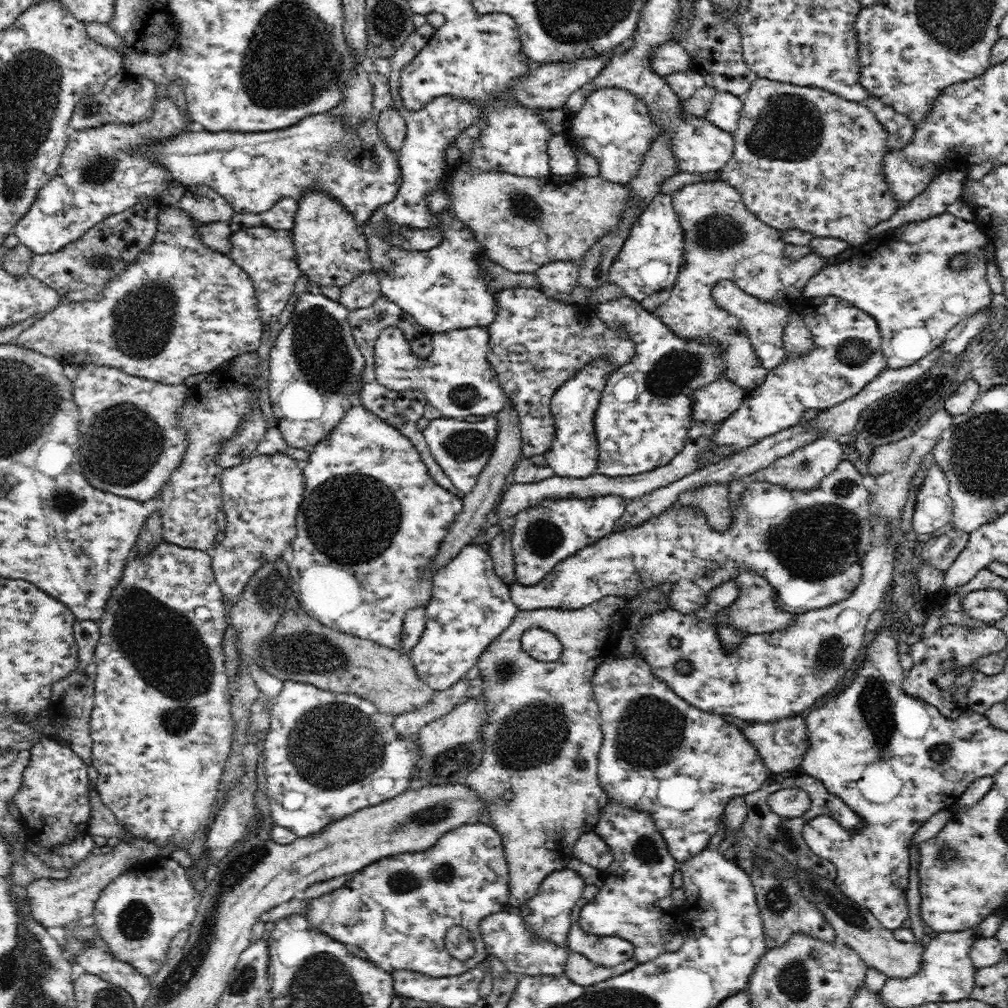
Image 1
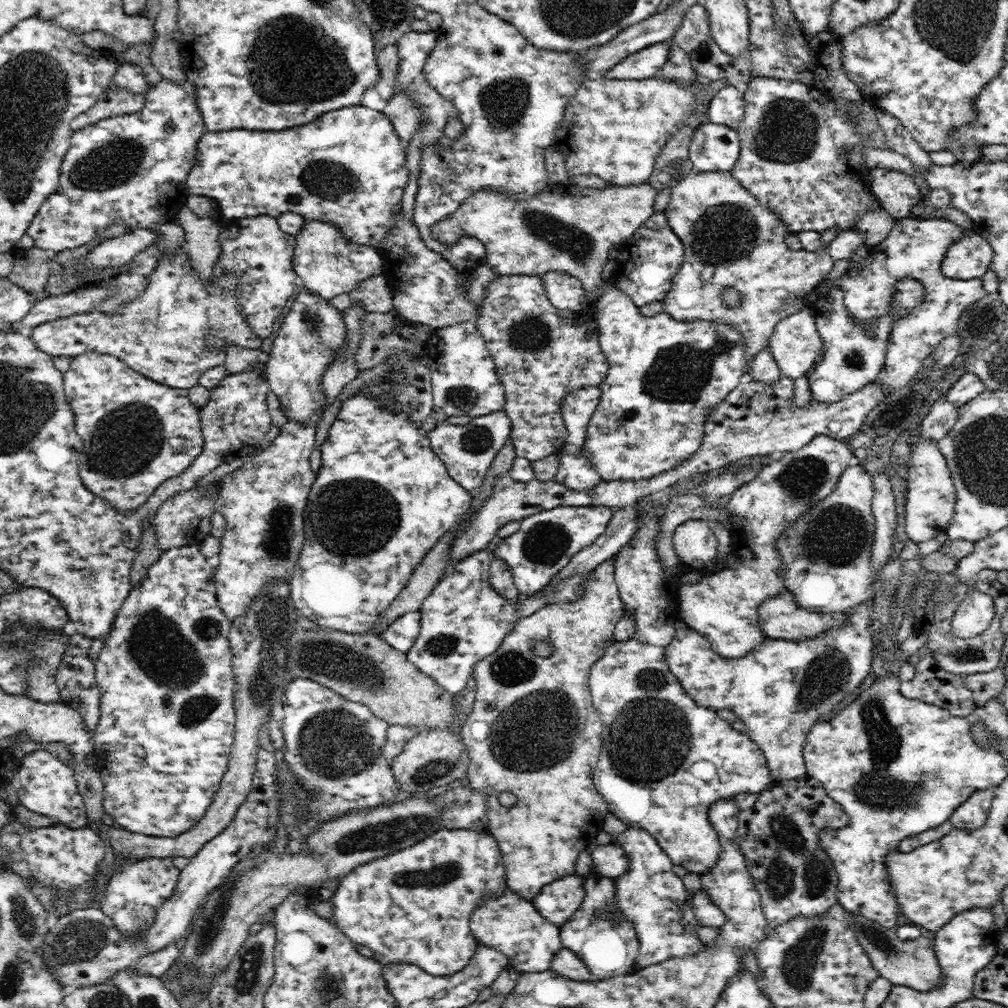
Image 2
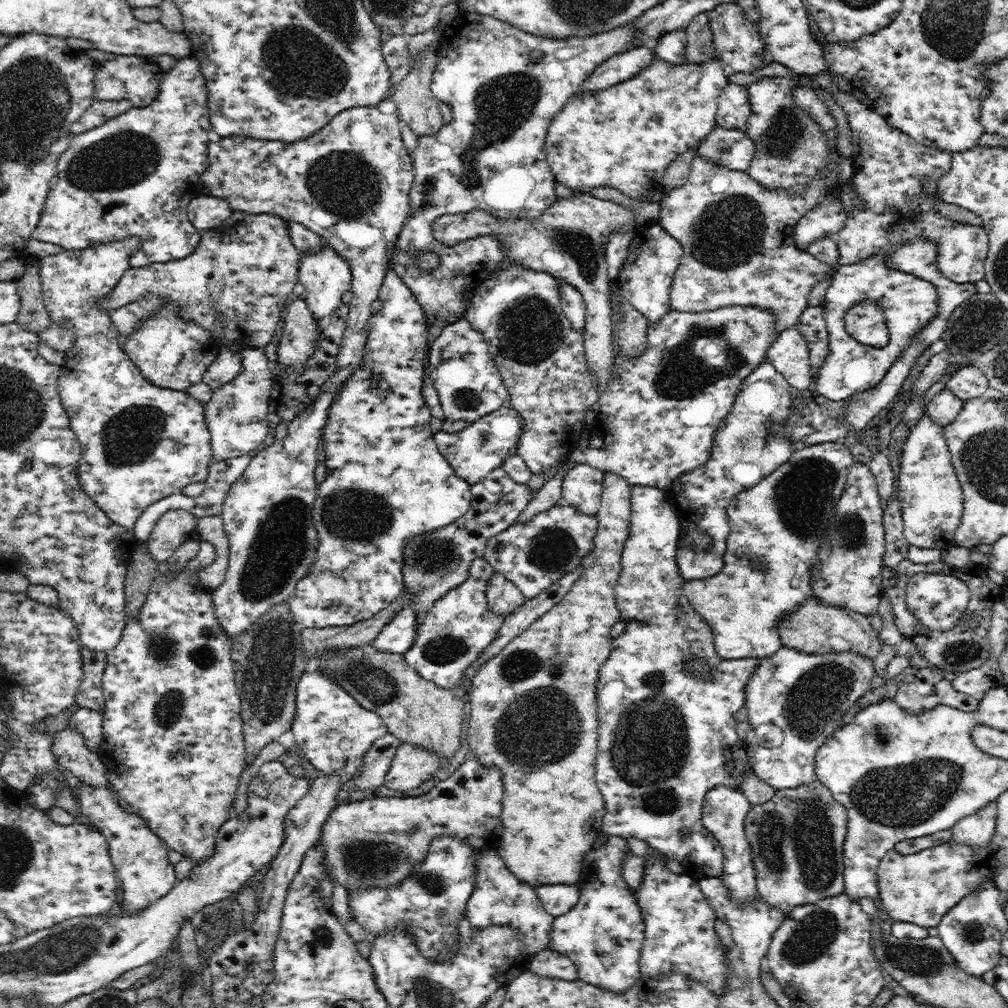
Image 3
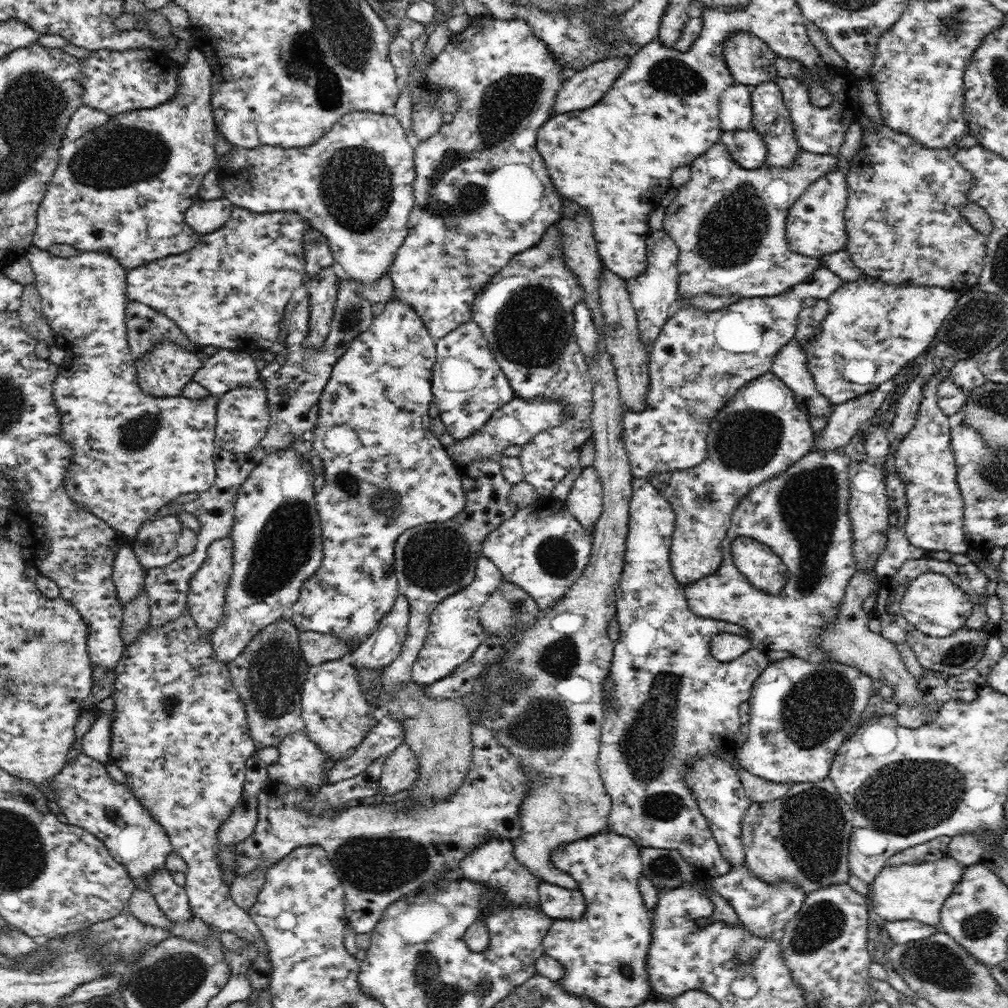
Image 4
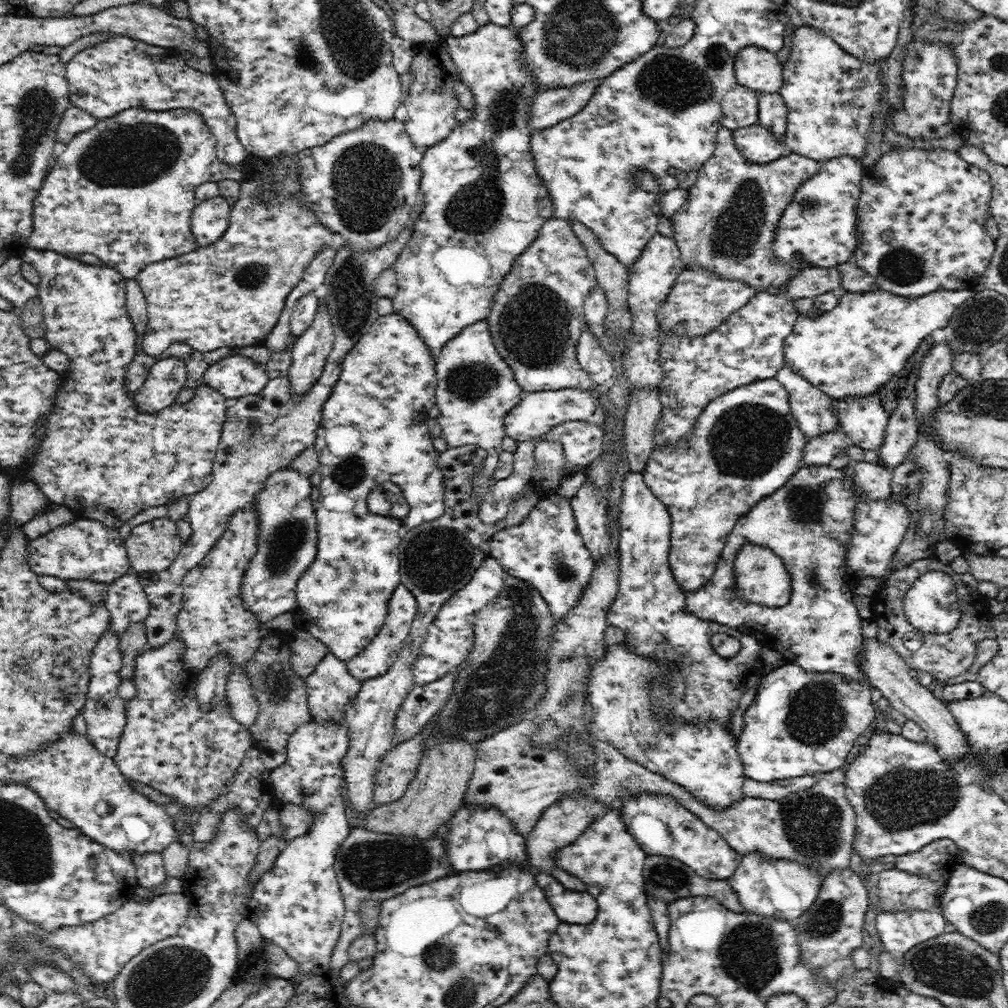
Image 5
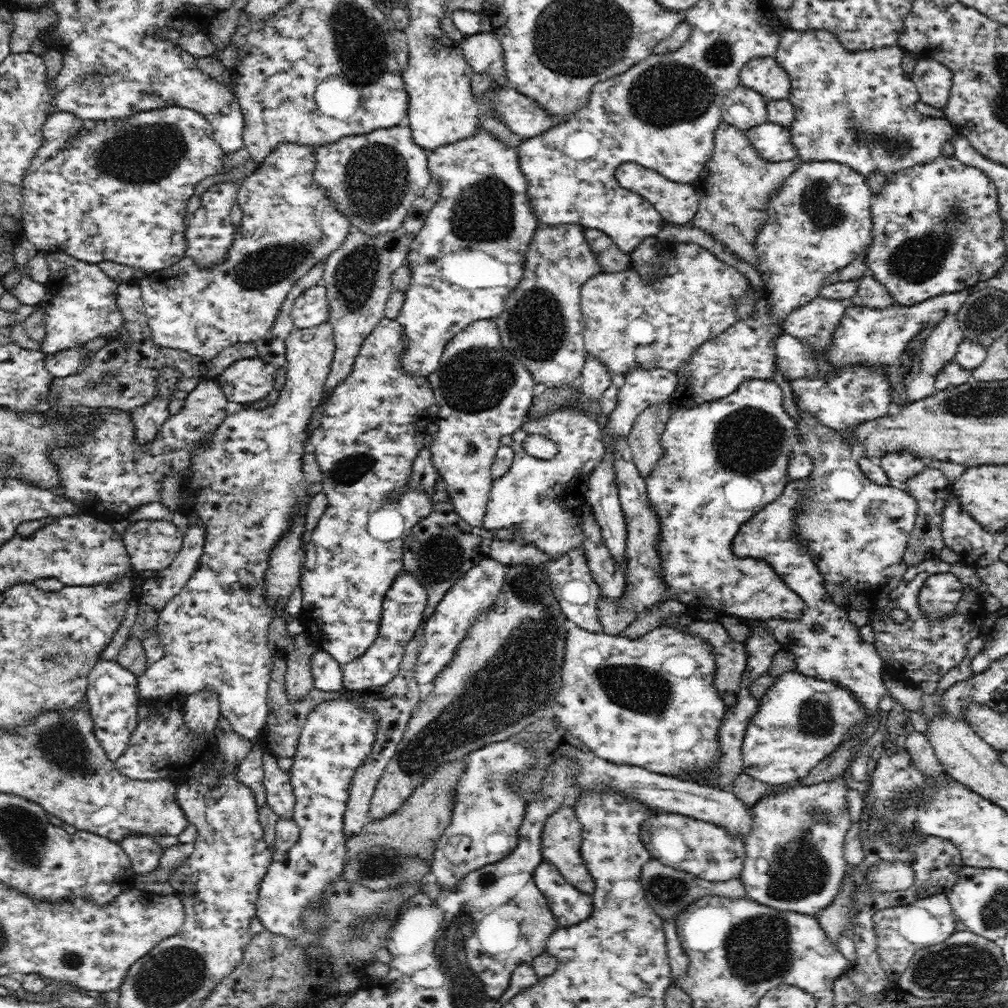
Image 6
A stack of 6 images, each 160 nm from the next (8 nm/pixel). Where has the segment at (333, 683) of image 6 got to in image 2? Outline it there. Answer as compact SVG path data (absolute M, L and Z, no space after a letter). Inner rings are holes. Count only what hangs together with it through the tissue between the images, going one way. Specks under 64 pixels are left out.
M296 678L289 681L285 690L283 711L281 731L285 739L284 760L292 767L301 784L295 793L297 795L310 791L313 794L312 799L306 799L303 807L295 808L299 821L332 820L338 814L349 810L355 811L368 806L378 807L395 800L400 791L398 781L392 773L392 763L386 761L386 757L381 754L389 724L372 714L365 704L348 700L313 680Z

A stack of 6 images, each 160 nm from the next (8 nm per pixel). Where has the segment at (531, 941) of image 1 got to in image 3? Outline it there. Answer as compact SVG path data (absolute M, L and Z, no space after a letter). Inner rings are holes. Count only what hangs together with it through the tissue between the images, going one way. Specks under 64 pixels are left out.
M488 849L479 856L475 871L474 892L465 908L465 916L472 928L482 930L494 925L514 928L514 931L518 931L522 951L530 958L546 949L555 916L544 909L536 889L516 879L495 849Z

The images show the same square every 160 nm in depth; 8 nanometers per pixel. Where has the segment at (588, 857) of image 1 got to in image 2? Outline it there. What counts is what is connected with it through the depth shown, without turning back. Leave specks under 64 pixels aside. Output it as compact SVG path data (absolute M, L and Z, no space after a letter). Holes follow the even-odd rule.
M614 842L592 847L591 857L593 859L593 868L601 875L611 879L622 876L628 868L626 851Z

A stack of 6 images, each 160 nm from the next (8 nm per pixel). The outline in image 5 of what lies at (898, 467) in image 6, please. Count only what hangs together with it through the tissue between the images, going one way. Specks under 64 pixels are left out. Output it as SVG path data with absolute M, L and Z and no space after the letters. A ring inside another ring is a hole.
M900 400L897 408L889 416L879 458L889 470L908 460L918 438L920 421L911 400Z

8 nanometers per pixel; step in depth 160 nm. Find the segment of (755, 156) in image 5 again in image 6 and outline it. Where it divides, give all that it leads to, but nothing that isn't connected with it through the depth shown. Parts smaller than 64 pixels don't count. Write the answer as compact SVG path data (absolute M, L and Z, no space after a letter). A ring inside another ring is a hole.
M767 120L764 124L747 129L745 135L764 160L799 160L798 151L790 140L789 127Z

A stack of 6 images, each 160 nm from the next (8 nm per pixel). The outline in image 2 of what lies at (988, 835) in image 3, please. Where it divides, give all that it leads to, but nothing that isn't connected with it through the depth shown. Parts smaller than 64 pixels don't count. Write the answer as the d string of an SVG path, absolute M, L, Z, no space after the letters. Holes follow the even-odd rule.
M997 788L978 790L951 814L950 823L956 829L976 831L982 828L988 819L988 812L995 798Z

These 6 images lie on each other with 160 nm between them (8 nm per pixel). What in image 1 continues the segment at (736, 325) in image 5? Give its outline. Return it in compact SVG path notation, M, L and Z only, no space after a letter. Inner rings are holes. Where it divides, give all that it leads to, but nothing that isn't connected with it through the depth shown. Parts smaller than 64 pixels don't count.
M628 296L624 298L614 298L614 300L608 300L603 304L598 305L597 314L602 321L606 322L608 328L619 328L621 332L630 337L632 343L634 343L635 354L630 359L630 362L627 362L625 365L616 367L612 374L608 377L607 383L605 384L604 390L602 391L602 398L600 404L598 405L598 410L596 416L594 416L594 426L595 426L595 435L598 441L598 464L595 470L595 474L603 474L606 476L634 476L640 474L641 472L653 471L655 468L666 466L673 458L682 452L684 448L684 443L686 440L686 434L690 428L692 428L693 423L693 406L694 404L694 392L698 391L706 384L718 380L720 376L726 376L726 367L724 367L724 359L722 359L723 354L719 350L718 344L709 344L707 340L683 340L680 336L677 336L674 331L671 331L666 324L662 323L662 320L659 320L658 316L650 313L648 310L645 310L637 301L634 301Z

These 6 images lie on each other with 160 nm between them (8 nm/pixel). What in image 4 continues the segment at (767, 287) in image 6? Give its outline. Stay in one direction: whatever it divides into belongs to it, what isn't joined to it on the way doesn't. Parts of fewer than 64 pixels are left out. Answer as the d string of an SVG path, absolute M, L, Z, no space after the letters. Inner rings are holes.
M862 118L854 120L850 124L836 156L839 165L834 167L828 175L821 176L820 179L810 184L806 192L803 192L790 208L785 225L788 244L792 252L820 259L822 256L838 252L838 250L846 251L846 242L848 242L845 223L845 206L848 200L846 174L850 170L850 160L858 152L858 148L861 148L863 126Z

